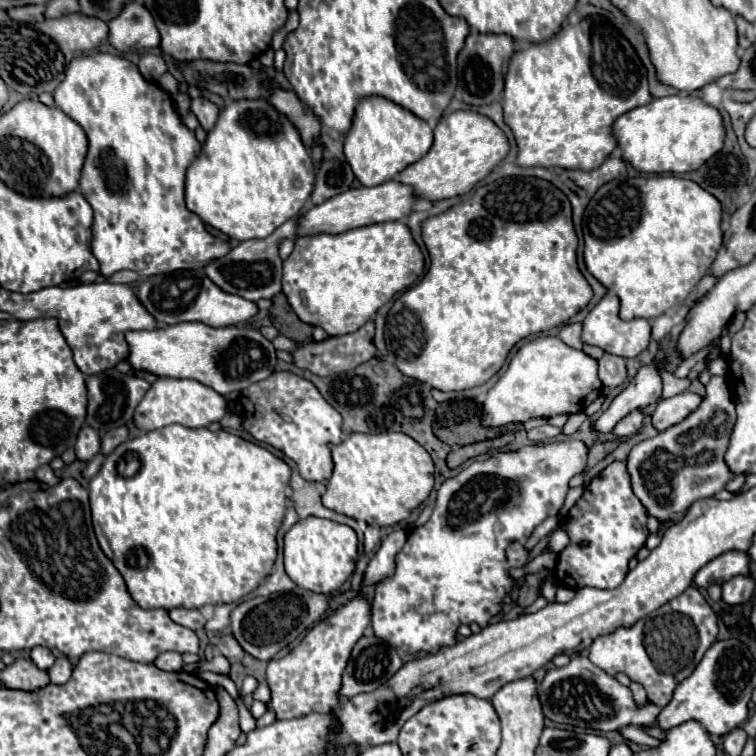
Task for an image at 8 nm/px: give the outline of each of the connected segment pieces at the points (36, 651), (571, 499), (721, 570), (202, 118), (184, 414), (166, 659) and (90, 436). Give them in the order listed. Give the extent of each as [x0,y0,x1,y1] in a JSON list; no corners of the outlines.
[[31,647,55,669],[559,488,583,517],[693,551,749,587],[191,97,219,131],[133,379,225,431],[155,651,183,671],[75,425,99,461]]

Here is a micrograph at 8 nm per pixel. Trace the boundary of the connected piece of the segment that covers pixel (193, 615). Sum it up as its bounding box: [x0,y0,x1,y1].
[169,607,205,631]

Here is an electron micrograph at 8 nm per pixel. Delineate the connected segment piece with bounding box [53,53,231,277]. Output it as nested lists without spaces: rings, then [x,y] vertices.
[[[109,53],[75,57],[65,73],[65,79],[55,89],[53,99],[63,113],[83,127],[89,139],[79,191],[93,207],[89,247],[101,265],[101,275],[109,277],[117,271],[131,269],[141,277],[149,277],[177,269],[199,269],[229,253],[231,247],[213,237],[205,229],[205,223],[185,207],[185,171],[197,157],[201,145],[195,139],[195,133],[181,123],[171,97],[157,83],[145,81],[135,63],[121,55]]]

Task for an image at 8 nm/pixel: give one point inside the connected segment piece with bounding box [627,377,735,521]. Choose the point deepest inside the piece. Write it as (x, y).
(668, 472)

